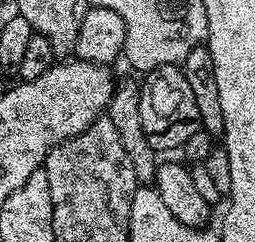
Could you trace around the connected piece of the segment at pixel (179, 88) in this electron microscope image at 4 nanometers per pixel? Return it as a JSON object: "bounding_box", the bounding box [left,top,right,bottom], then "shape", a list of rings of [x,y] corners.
{"bounding_box":[139,64,201,153],"shape":[[[178,64],[159,65],[144,72],[140,80],[141,96],[139,97],[139,121],[143,121],[143,133],[151,141],[154,151],[164,153],[184,148],[187,137],[201,130],[199,105],[195,105],[195,93],[187,85],[187,77]]]}

